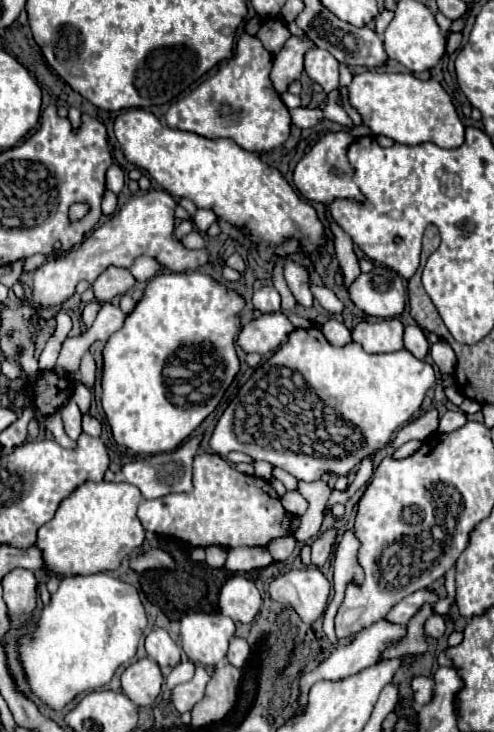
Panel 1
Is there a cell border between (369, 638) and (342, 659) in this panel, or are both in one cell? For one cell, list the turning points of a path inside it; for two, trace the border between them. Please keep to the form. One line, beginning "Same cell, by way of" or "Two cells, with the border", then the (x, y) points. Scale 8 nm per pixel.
Same cell, by way of (354, 652)

